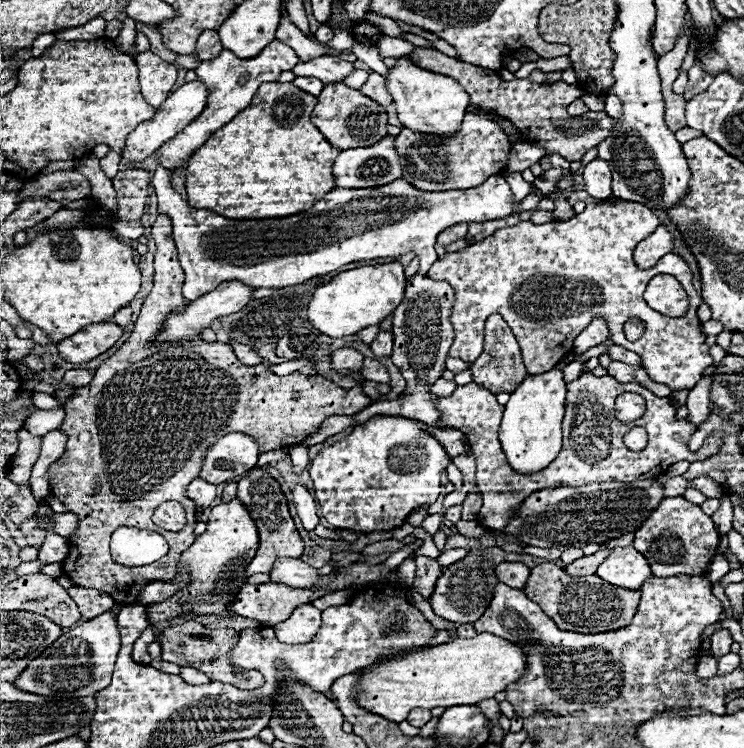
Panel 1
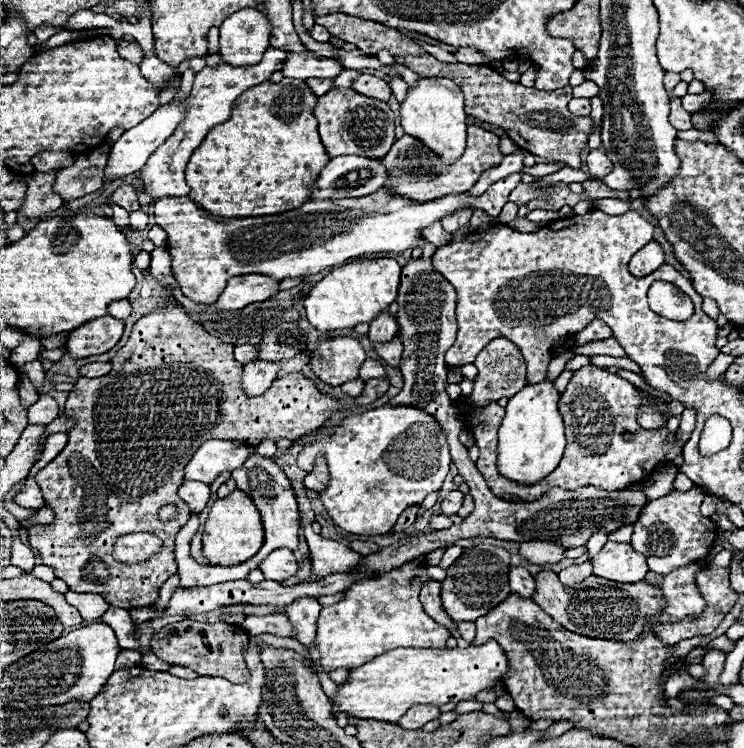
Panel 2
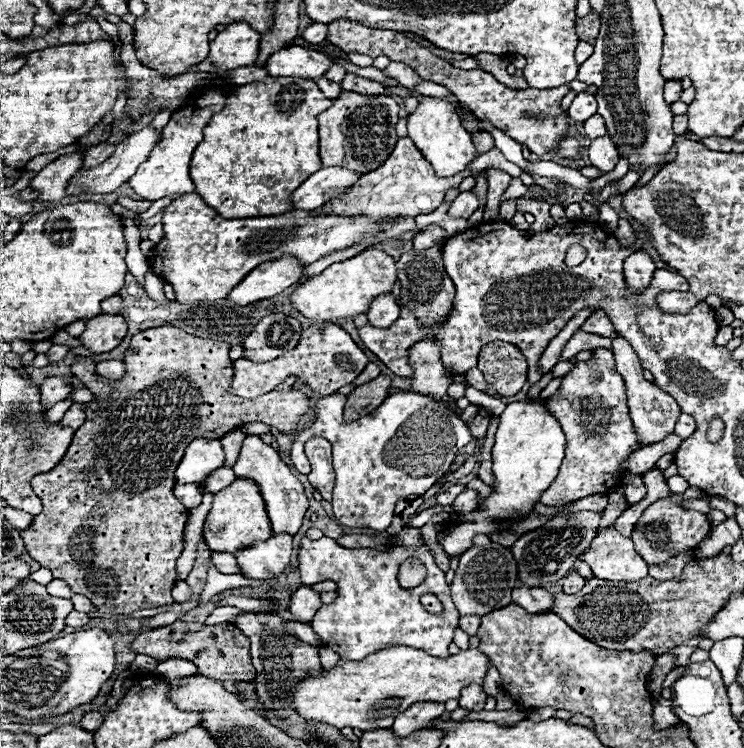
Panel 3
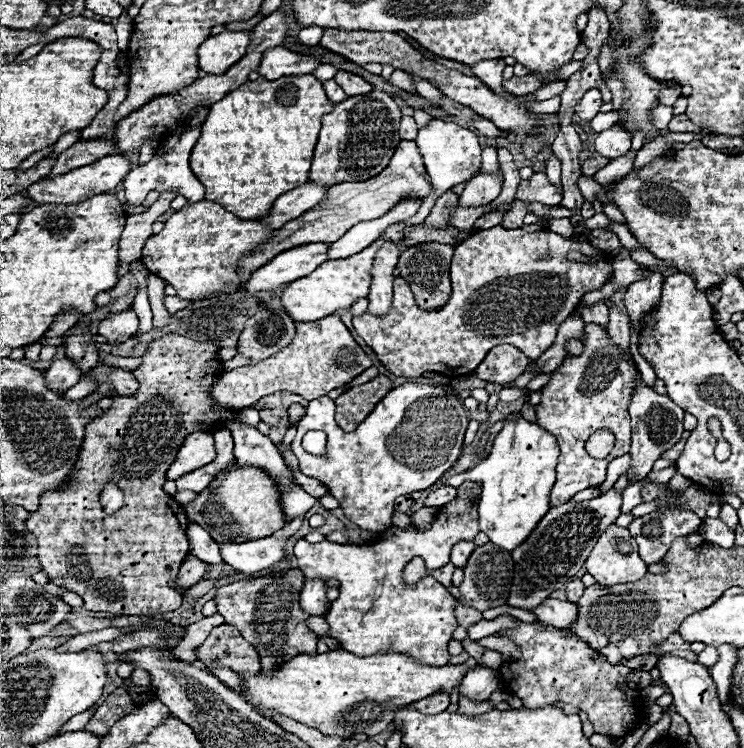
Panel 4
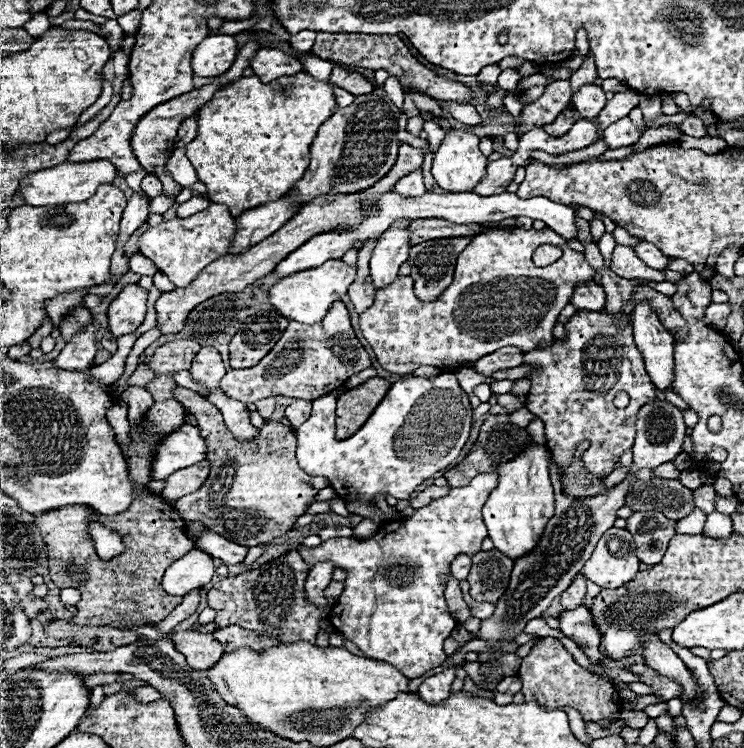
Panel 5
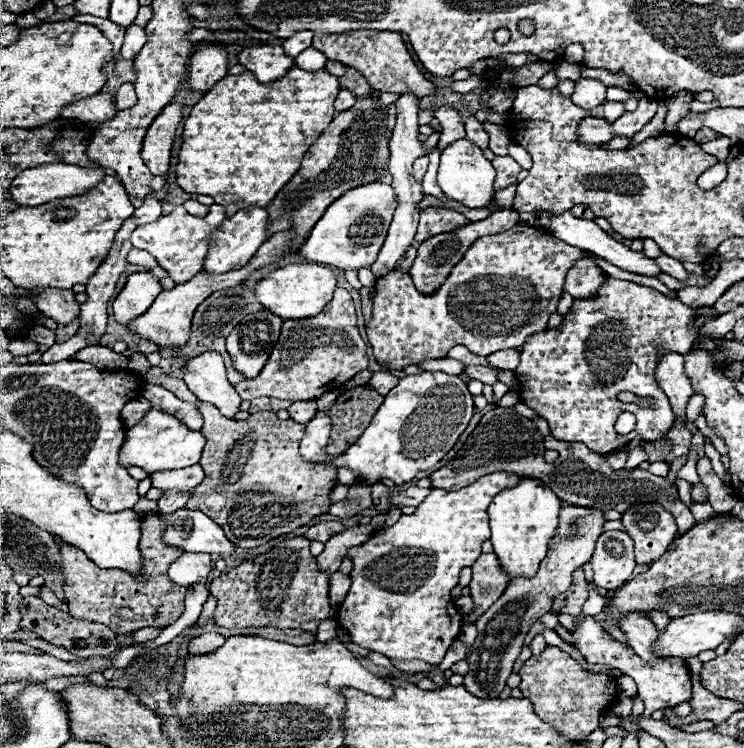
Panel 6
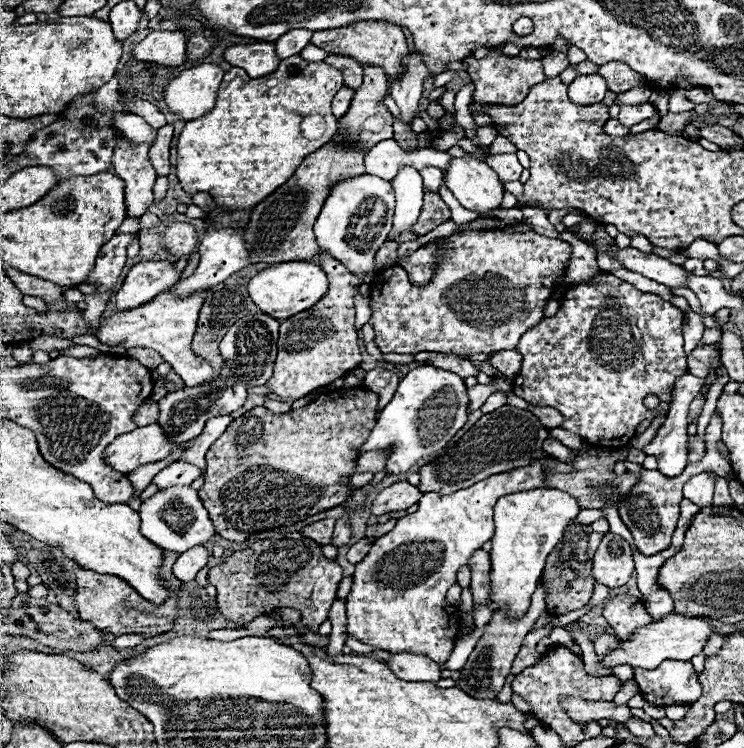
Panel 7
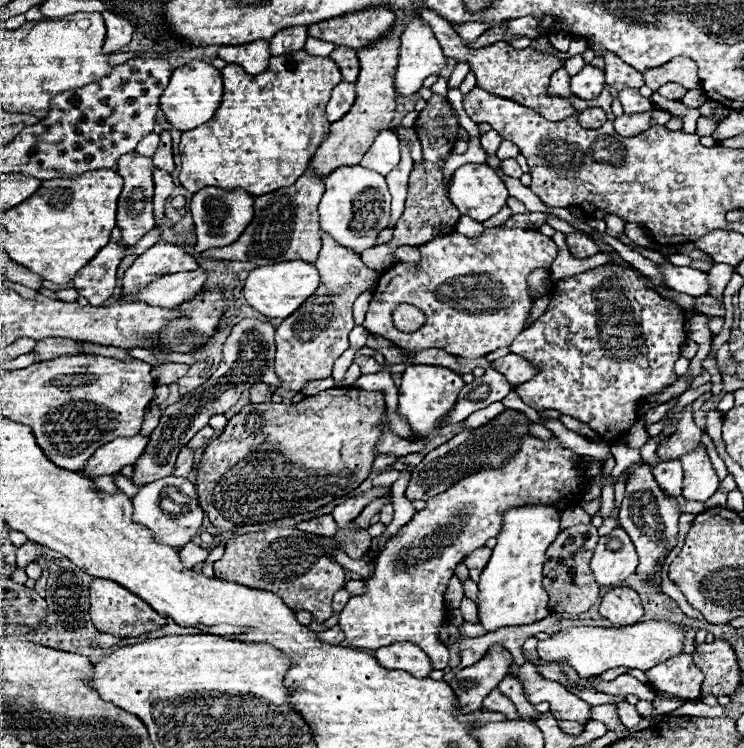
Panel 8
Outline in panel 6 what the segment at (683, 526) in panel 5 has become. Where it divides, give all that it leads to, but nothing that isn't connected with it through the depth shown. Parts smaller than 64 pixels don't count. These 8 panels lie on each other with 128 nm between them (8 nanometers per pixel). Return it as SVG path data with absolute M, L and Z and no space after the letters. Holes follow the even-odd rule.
M709 502L693 503L690 507L690 511L693 514L696 522L708 520L716 516L716 513Z

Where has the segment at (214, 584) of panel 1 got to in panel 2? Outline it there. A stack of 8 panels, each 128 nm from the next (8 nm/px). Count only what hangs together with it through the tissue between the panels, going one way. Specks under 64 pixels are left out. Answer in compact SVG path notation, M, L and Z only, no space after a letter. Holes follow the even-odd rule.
M230 472L222 473L210 485L212 492L216 492L216 496L212 498L211 493L207 507L198 514L200 521L198 532L204 532L204 536L202 536L202 554L206 556L206 560L212 566L238 566L238 564L246 562L248 558L252 558L262 546L262 520L258 516L256 506L250 502L250 498L246 498L246 494L242 494L242 490L234 490L230 496L218 498L216 488L222 482L225 482L226 475L230 475Z

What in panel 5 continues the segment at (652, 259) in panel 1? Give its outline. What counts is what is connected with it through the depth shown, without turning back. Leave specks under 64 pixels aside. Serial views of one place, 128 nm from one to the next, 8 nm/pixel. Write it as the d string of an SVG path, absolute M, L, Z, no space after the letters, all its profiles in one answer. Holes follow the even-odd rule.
M638 302L632 312L632 334L636 348L642 352L648 376L656 388L670 388L670 374L674 370L674 338L658 320L650 302Z

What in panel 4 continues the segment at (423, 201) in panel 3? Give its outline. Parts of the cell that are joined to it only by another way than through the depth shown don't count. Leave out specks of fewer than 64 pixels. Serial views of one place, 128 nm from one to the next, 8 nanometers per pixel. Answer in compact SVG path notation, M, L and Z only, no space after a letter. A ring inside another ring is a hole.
M400 140L390 166L386 166L380 174L374 178L368 178L364 182L342 182L336 184L328 190L326 198L318 202L312 210L302 214L300 218L290 220L278 230L278 238L272 238L270 246L262 246L262 250L254 252L250 258L242 260L242 282L250 276L250 270L256 270L262 266L262 262L270 262L274 254L280 254L286 248L294 248L300 244L310 244L310 242L334 242L340 236L344 236L352 226L366 222L366 220L376 220L382 214L386 214L390 208L394 208L400 200L404 198L420 198L424 200L432 192L432 184L426 178L426 168L422 162L422 156L412 140Z

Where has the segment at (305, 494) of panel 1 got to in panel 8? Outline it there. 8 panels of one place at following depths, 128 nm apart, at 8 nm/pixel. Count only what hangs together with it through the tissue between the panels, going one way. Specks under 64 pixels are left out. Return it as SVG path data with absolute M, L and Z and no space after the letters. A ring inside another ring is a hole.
M526 436L526 438L522 438L522 446L520 446L518 454L516 454L514 458L510 458L500 470L482 470L482 472L478 472L478 474L472 474L470 478L460 480L458 484L454 484L454 486L452 486L450 490L446 490L444 494L438 494L438 496L426 500L426 508L420 510L420 512L416 512L414 518L412 518L406 526L402 526L402 528L386 542L384 550L382 550L382 552L378 554L378 558L374 560L374 574L372 574L368 580L362 580L366 592L360 594L360 596L352 596L352 598L348 600L348 604L344 606L344 610L342 610L342 614L340 614L338 626L340 626L340 630L346 634L346 642L350 642L352 646L358 646L358 648L368 648L368 650L376 650L376 648L382 648L382 646L388 646L388 644L394 644L394 642L412 642L412 644L420 646L420 648L430 656L430 662L432 662L432 668L434 668L434 670L444 670L444 668L448 666L448 658L450 658L450 656L448 656L448 648L446 648L446 646L440 642L440 638L438 638L438 630L440 630L440 626L444 626L446 620L448 620L448 608L446 608L446 604L444 604L444 590L446 590L446 586L448 586L448 580L454 576L456 564L460 564L472 550L484 546L484 542L486 542L488 538L498 536L498 530L500 530L500 524L502 524L502 510L506 510L506 506L522 506L522 504L530 504L530 502L580 502L582 496L584 496L584 488L586 488L586 484L588 484L588 480L586 480L586 478L588 478L588 474L586 474L586 460L580 456L580 462L574 462L572 458L574 458L574 452L562 448L560 442L558 442L558 438L552 438L552 440L548 440L548 442L542 442L542 440L534 438L534 436Z

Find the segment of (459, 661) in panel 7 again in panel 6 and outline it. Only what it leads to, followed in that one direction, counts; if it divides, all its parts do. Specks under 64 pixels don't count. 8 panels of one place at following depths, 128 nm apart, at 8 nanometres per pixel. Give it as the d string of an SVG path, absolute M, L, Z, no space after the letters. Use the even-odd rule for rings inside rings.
M457 639L449 648L444 660L438 665L442 671L450 669L456 662L466 659L468 646L462 640Z

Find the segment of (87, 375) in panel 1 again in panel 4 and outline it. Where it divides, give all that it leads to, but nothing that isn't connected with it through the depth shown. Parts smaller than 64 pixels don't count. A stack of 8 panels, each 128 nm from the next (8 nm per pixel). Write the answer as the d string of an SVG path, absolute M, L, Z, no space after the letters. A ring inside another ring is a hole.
M112 368L112 372L108 374L114 390L118 394L132 394L136 388L138 388L138 382L136 378L132 376L132 372L128 370L122 370L122 368Z

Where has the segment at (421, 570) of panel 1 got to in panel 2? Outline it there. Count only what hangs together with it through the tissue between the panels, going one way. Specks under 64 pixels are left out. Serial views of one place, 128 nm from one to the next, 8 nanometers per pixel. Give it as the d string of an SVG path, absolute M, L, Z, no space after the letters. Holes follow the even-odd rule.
M438 580L424 582L424 586L420 590L420 602L424 604L426 614L430 614L430 618L440 622L442 626L456 626L454 622L450 622L450 618L446 618L446 614L442 614L442 604L438 602L438 594L440 594L440 582Z

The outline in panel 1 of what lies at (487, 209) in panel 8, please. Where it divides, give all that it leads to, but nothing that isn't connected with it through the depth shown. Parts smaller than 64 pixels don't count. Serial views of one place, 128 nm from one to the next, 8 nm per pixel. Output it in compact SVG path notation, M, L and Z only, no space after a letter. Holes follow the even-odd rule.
M400 56L398 64L388 70L386 86L396 102L398 120L402 122L404 128L410 128L416 132L440 134L440 136L454 134L470 104L470 96L462 90L462 86L454 78L424 70L418 64L414 64L410 56Z

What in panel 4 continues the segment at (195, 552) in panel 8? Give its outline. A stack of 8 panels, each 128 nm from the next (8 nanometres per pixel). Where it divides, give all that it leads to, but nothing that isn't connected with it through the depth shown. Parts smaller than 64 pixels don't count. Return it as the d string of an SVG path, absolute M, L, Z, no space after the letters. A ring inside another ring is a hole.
M188 556L188 558L184 560L184 564L182 564L176 580L174 580L174 588L180 590L180 592L184 592L184 590L188 590L190 586L194 586L194 584L202 578L202 574L206 572L206 566L208 566L208 564L202 562L202 560L198 560L196 556Z

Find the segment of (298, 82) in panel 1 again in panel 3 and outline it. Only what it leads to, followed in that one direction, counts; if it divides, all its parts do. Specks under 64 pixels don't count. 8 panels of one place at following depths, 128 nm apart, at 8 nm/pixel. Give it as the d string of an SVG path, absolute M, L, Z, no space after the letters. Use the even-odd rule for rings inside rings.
M318 78L318 82L316 82L318 86L320 86L320 90L322 90L322 94L326 96L326 98L336 98L340 92L342 92L342 88L340 88L340 84L336 84L336 82L332 82L332 80L328 80L328 78Z

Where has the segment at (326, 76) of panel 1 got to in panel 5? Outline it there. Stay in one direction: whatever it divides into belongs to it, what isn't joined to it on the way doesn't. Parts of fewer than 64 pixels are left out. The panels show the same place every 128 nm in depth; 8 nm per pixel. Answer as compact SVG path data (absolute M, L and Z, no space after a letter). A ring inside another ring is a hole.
M262 48L254 58L252 70L262 82L272 82L280 76L292 76L304 72L304 66L298 58L292 58L278 48Z

